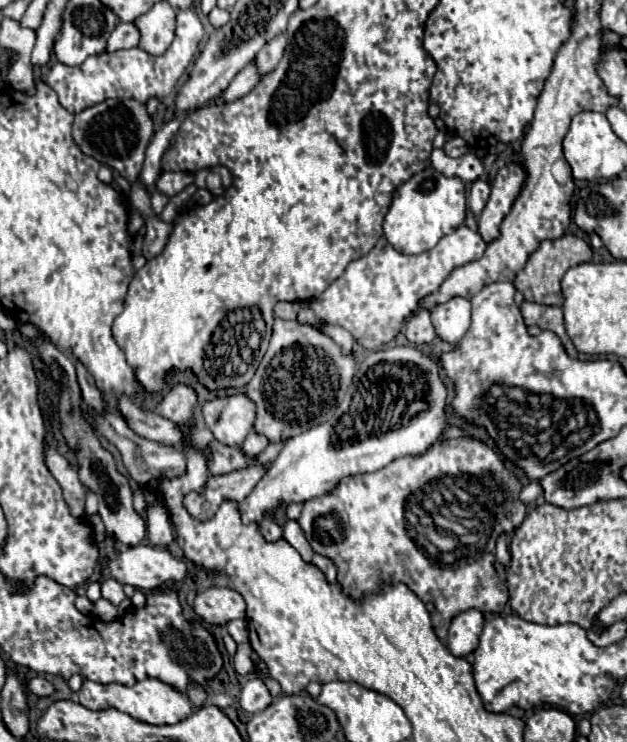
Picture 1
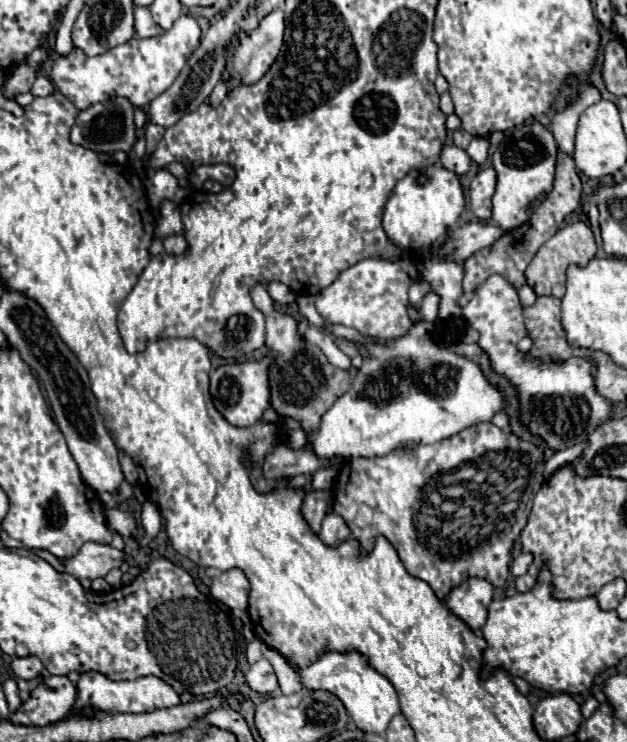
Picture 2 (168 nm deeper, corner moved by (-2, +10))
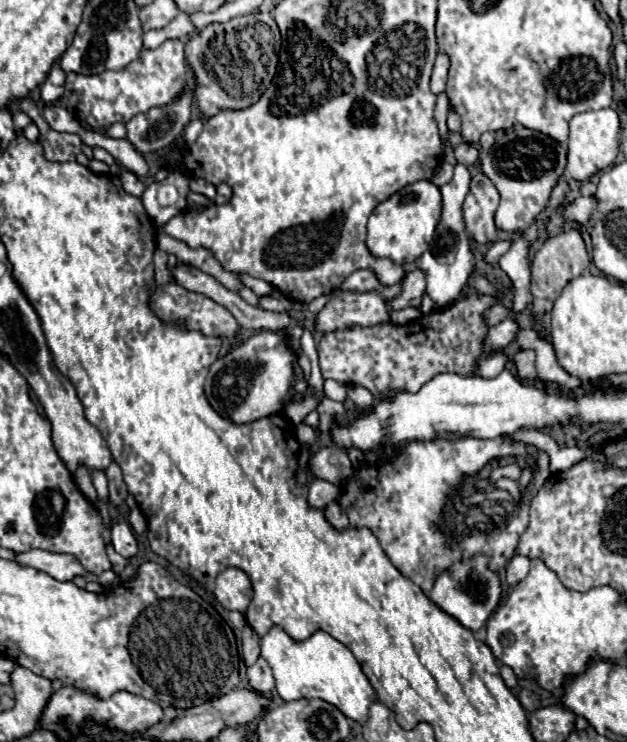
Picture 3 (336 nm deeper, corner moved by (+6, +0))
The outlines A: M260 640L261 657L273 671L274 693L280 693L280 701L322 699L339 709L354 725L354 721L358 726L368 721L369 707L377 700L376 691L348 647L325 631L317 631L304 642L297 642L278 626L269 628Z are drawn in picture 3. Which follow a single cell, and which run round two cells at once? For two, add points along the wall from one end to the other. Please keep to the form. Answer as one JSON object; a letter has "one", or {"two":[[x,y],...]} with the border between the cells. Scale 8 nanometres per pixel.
{"A":"one"}

